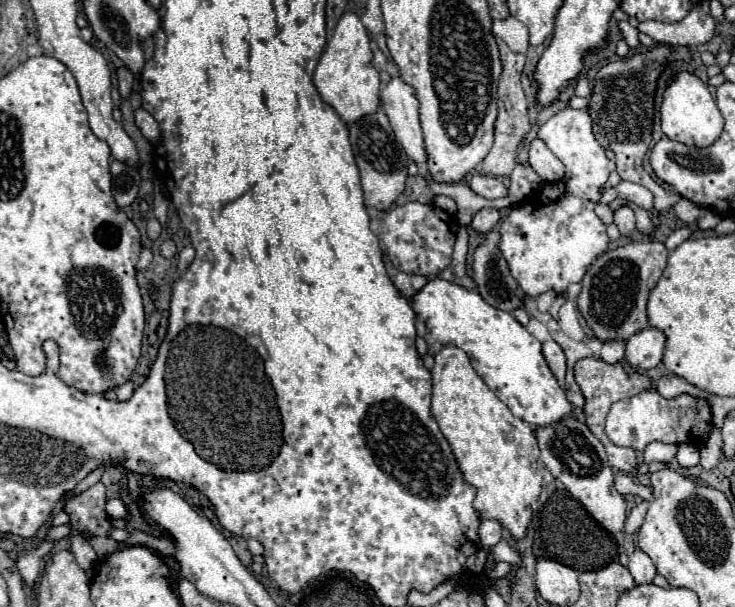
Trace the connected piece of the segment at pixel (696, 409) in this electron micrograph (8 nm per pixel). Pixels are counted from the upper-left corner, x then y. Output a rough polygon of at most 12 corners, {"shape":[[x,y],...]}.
{"shape":[[655,389],[617,401],[615,445],[701,447],[713,429],[705,399]]}

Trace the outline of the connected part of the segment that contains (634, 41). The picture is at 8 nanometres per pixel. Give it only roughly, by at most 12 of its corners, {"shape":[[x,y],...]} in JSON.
{"shape":[[619,21],[623,39],[629,47],[639,47],[637,29]]}

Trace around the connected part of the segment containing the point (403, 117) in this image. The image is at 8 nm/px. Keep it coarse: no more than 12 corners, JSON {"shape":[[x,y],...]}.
{"shape":[[401,77],[383,87],[383,111],[409,159],[425,165],[419,101]]}

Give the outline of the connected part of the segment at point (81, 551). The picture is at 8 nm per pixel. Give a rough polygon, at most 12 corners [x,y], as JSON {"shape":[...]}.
{"shape":[[83,535],[71,537],[81,569],[93,569],[97,555]]}

